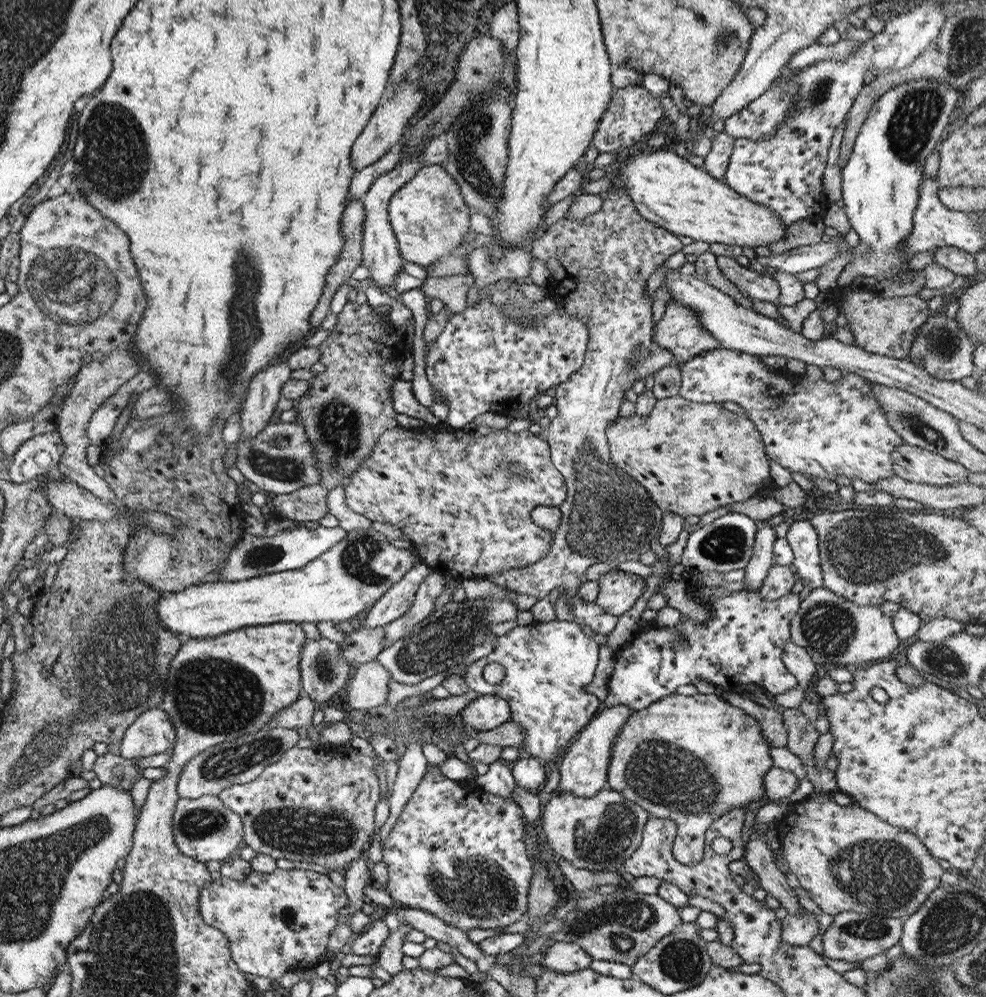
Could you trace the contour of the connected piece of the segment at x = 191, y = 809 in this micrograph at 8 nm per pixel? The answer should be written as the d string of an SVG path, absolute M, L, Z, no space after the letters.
M218 795L179 798L173 816L172 834L182 853L204 864L210 860L224 863L237 856L244 846L244 825L240 815L228 809Z

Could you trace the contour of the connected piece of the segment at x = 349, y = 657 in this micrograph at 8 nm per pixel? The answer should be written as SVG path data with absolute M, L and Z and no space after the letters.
M360 627L353 633L344 636L339 642L339 650L342 651L343 662L350 666L358 663L366 663L375 660L382 652L384 640L384 627L364 628Z

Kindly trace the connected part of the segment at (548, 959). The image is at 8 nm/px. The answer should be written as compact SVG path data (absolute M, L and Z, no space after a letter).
M556 941L544 954L540 965L548 970L568 974L590 968L592 961L593 958L577 944Z

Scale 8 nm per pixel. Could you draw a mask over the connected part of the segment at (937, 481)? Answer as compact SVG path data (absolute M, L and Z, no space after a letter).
M906 442L894 450L891 460L895 476L918 484L944 486L966 482L970 473L960 463Z

